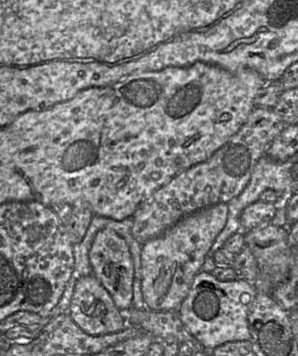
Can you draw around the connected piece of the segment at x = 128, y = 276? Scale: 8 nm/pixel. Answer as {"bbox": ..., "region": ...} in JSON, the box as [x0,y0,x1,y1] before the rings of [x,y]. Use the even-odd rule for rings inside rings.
{"bbox":[89,229,134,311],"region":[[[112,229],[99,230],[91,244],[89,261],[92,274],[109,292],[120,311],[133,307],[134,264],[126,241]]]}

